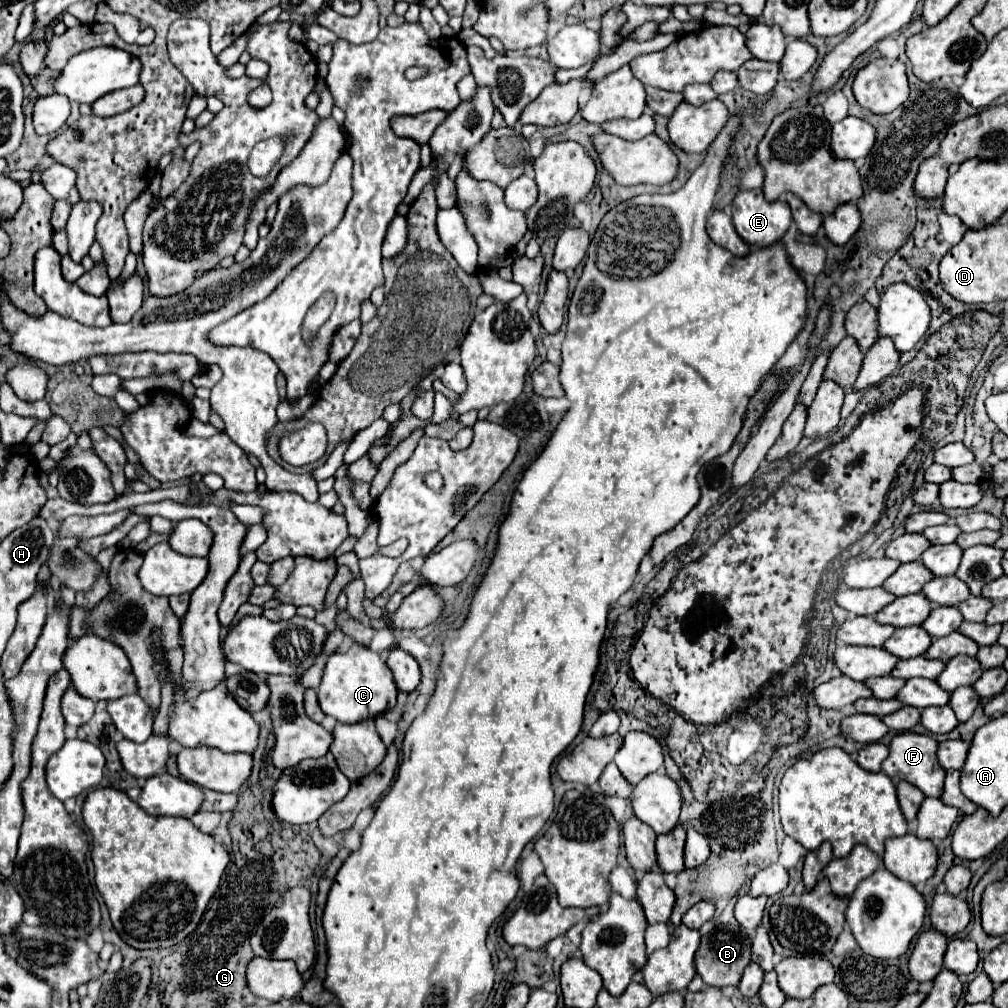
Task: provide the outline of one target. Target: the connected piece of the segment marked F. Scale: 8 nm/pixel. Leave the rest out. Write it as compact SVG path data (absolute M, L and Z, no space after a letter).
M899 733L891 741L891 753L883 761L883 773L887 773L893 781L909 781L911 785L919 787L927 797L941 797L943 791L943 779L945 771L937 763L937 741L929 735L917 735L917 733Z

